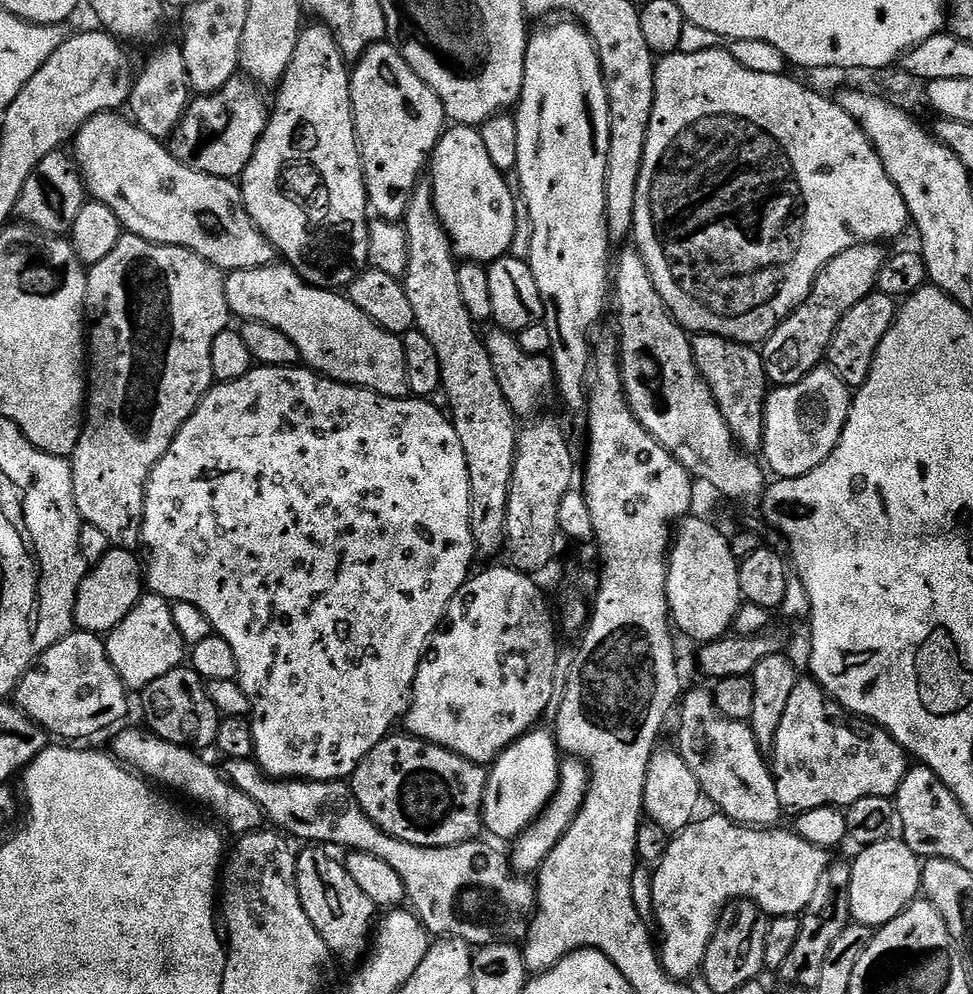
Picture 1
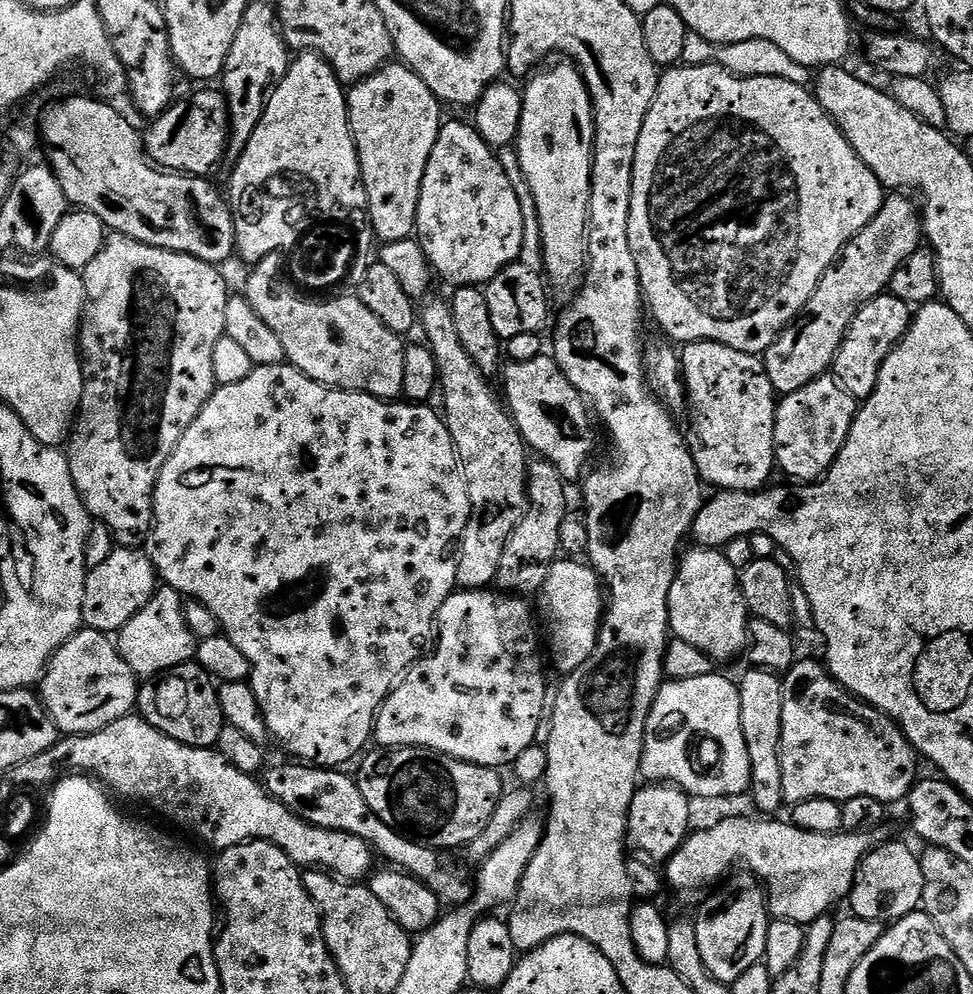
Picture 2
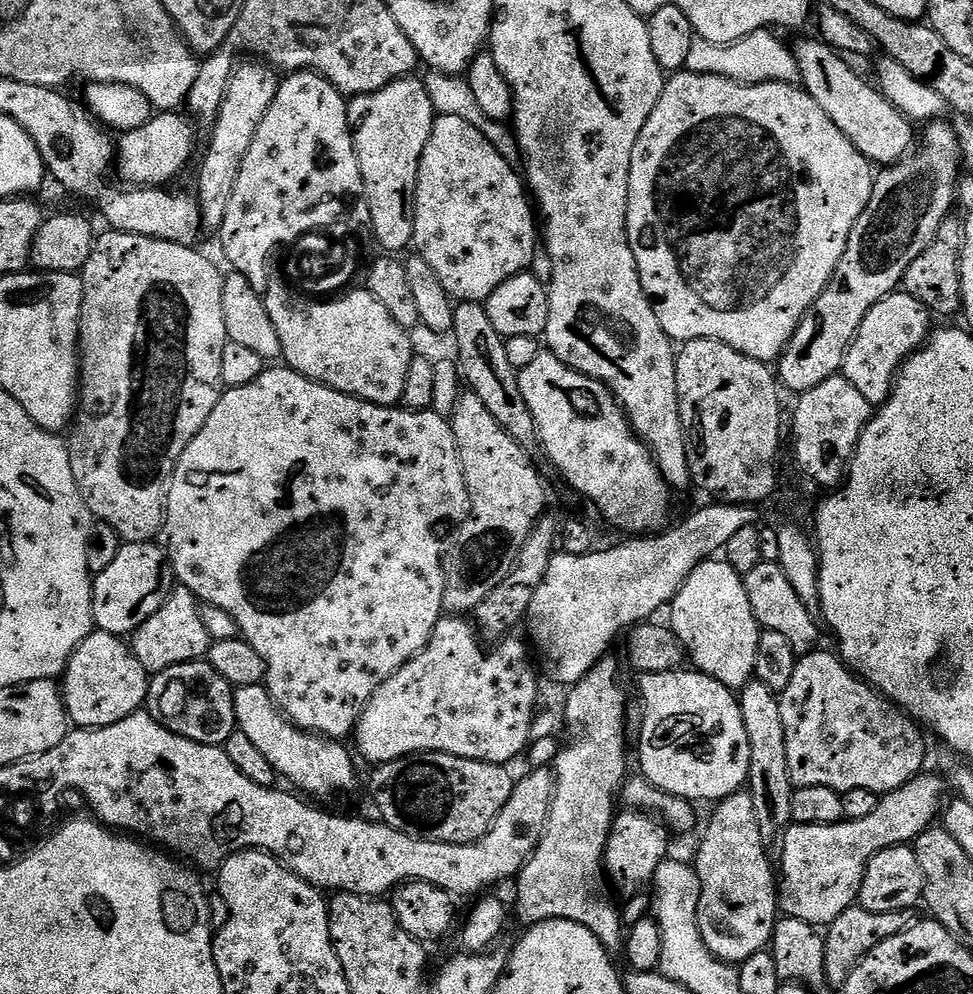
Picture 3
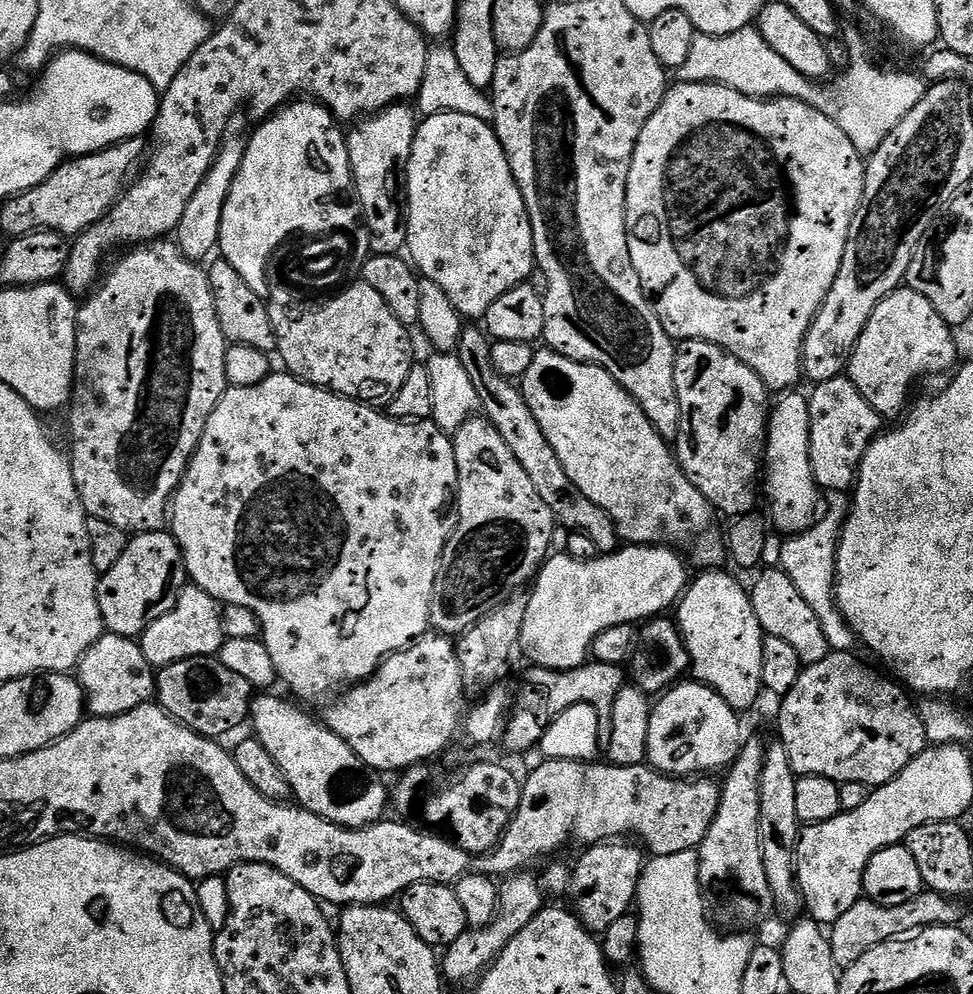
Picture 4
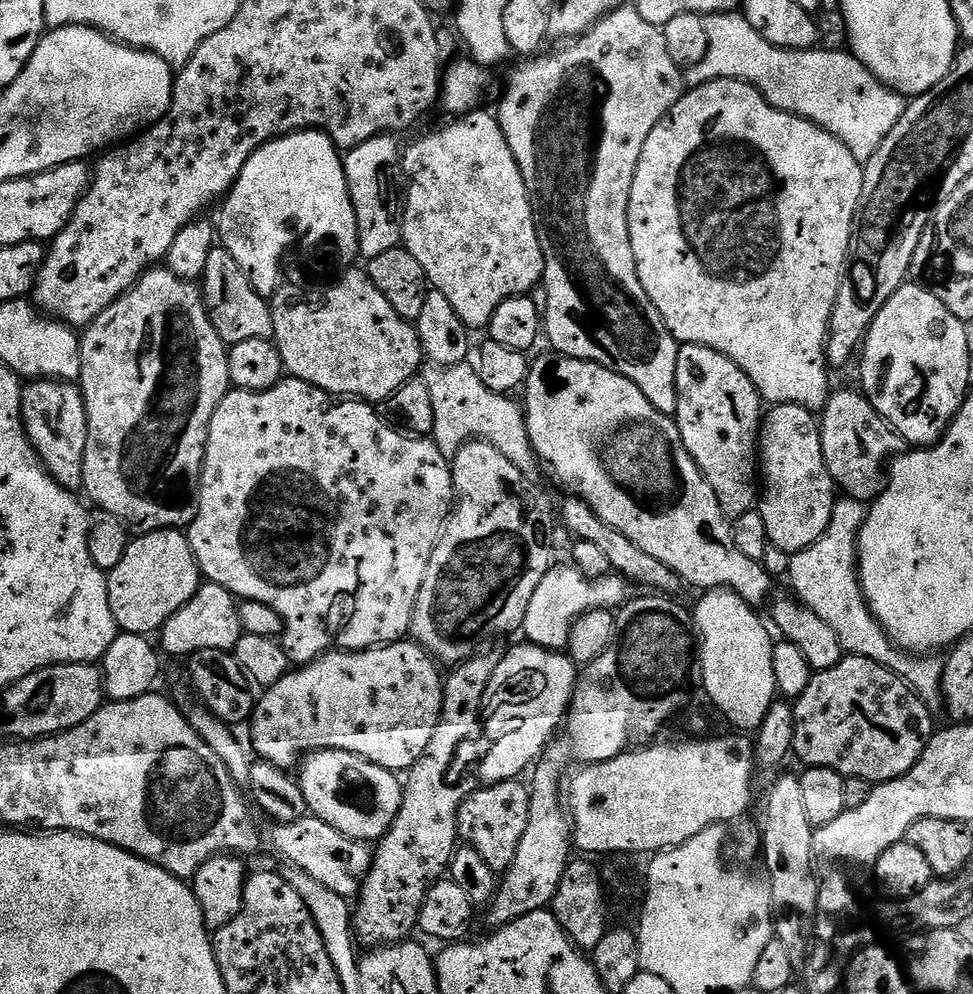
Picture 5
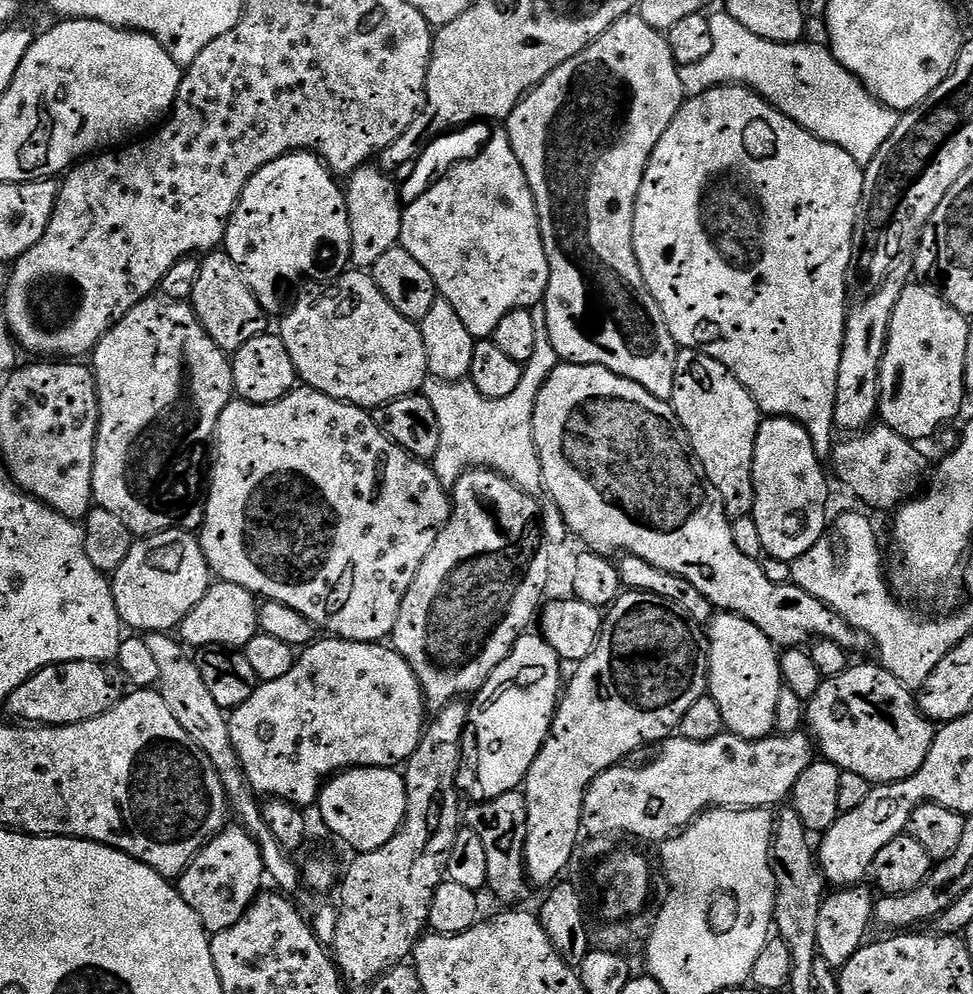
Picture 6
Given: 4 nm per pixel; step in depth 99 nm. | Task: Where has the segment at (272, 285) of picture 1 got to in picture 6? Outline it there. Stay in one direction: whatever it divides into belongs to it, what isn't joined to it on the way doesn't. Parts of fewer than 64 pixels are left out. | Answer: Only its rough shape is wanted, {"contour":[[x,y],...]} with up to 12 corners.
{"contour":[[367,271],[295,293],[307,387],[369,410],[429,375],[420,325]]}

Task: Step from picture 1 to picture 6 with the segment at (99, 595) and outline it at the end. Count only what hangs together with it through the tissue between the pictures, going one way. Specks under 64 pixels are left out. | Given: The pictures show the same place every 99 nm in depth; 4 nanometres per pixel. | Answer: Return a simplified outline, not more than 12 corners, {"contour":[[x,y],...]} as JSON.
{"contour":[[182,528],[111,573],[125,629],[171,633],[214,583]]}

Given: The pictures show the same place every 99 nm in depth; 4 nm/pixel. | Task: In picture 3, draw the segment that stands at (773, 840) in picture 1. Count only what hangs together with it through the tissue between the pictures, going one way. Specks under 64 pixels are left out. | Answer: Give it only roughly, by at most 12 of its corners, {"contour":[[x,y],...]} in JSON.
{"contour":[[921,774],[866,818],[792,824],[778,908],[827,926],[860,899],[864,867],[941,815]]}

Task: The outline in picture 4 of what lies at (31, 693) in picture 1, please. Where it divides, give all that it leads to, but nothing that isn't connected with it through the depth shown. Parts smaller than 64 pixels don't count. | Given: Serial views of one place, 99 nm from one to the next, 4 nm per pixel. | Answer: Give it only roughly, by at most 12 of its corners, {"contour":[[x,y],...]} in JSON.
{"contour":[[100,636],[78,679],[93,717],[149,703],[156,672],[131,636]]}

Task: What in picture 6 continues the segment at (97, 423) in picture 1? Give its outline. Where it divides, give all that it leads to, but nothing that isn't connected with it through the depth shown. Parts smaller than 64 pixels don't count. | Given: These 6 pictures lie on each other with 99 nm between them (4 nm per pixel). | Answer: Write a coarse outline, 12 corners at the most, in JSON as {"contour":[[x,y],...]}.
{"contour":[[149,298],[90,353],[93,501],[204,525],[229,353]]}

